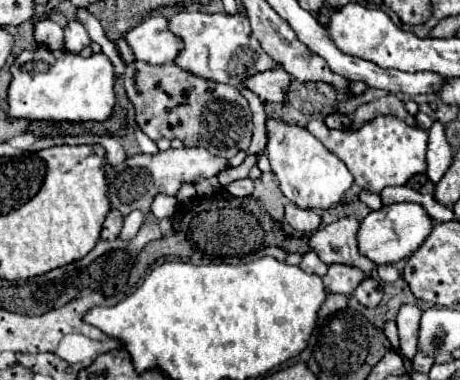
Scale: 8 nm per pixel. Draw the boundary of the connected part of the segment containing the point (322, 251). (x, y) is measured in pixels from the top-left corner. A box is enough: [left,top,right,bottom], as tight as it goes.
[309,217,375,275]

